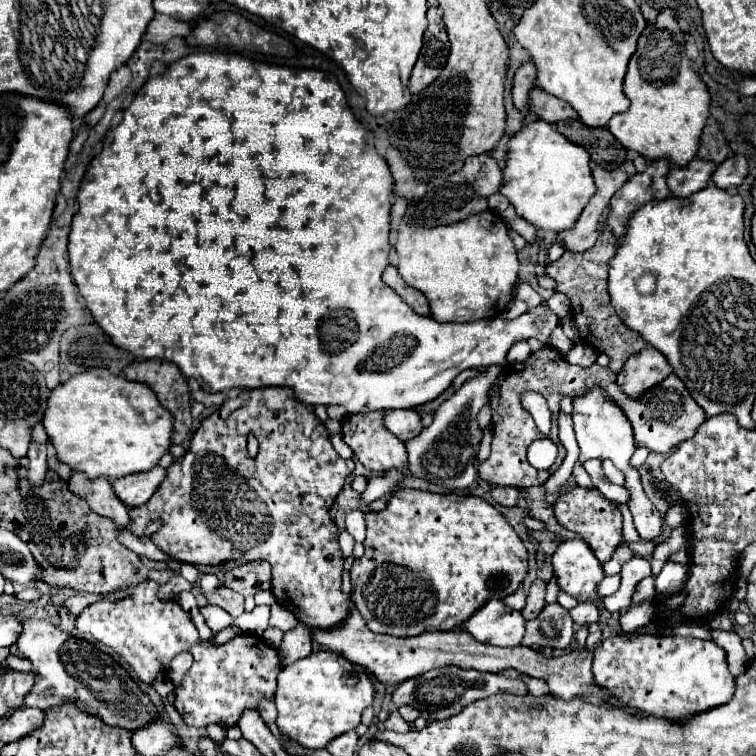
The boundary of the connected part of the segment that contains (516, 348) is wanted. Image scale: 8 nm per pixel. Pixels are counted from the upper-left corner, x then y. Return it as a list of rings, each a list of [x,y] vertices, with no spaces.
[[[515,341],[515,345],[509,349],[507,361],[525,361],[529,357],[531,349],[527,345],[527,341]]]

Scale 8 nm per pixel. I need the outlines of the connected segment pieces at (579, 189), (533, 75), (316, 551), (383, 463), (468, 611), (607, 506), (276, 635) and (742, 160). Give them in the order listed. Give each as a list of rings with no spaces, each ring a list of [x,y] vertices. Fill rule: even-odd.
[[[533,121],[509,141],[503,185],[499,191],[509,199],[519,217],[527,219],[537,229],[561,233],[573,229],[579,213],[595,195],[595,181],[589,163],[589,153],[581,145],[567,141],[567,137],[555,131],[551,123]]]
[[[533,63],[521,65],[515,73],[515,79],[513,79],[513,103],[521,111],[521,115],[525,115],[525,117],[531,115],[533,119],[539,119],[539,117],[535,117],[535,113],[531,113],[531,109],[527,109],[527,93],[531,93],[531,89],[535,89],[535,87],[537,87],[537,69],[535,69],[535,65]]]
[[[259,387],[259,389],[251,389],[251,391],[243,391],[239,393],[235,399],[225,401],[219,411],[215,411],[213,415],[209,415],[201,427],[195,431],[191,447],[187,451],[187,455],[183,459],[177,459],[169,469],[167,469],[167,477],[163,479],[163,483],[159,485],[159,489],[155,491],[155,495],[139,507],[129,509],[129,517],[131,517],[131,525],[127,525],[127,529],[137,535],[143,537],[145,529],[149,527],[149,523],[153,519],[161,519],[161,527],[151,535],[151,541],[161,549],[161,541],[173,541],[173,555],[169,555],[171,559],[177,559],[181,563],[191,563],[191,565],[219,565],[219,563],[227,563],[227,561],[255,561],[255,559],[265,559],[271,563],[271,571],[273,571],[273,595],[277,599],[277,603],[281,607],[287,608],[295,614],[297,619],[309,627],[321,627],[321,629],[329,629],[335,627],[343,621],[343,617],[347,617],[347,605],[349,599],[341,593],[341,573],[343,573],[343,557],[337,545],[337,527],[333,523],[333,519],[329,517],[329,509],[335,501],[335,497],[339,495],[339,491],[343,489],[345,477],[355,469],[353,459],[343,459],[337,455],[337,451],[333,449],[331,441],[329,441],[329,433],[325,429],[325,425],[317,419],[315,415],[315,407],[307,405],[307,403],[299,403],[293,395],[293,389],[287,387]],[[249,433],[253,433],[259,441],[259,453],[255,459],[249,457],[247,453],[247,437]]]
[[[379,409],[375,413],[365,413],[365,415],[345,415],[341,421],[343,441],[353,449],[355,457],[373,473],[385,473],[391,467],[397,467],[397,469],[407,467],[405,443],[399,441],[399,437],[395,437],[391,431],[387,431],[387,427],[383,425],[385,413],[387,413],[385,409]]]
[[[399,489],[387,503],[387,507],[383,511],[377,513],[365,513],[365,523],[367,523],[367,537],[363,541],[365,545],[365,553],[361,559],[357,559],[349,571],[351,575],[351,599],[357,605],[359,613],[363,615],[367,627],[373,633],[387,633],[387,635],[397,635],[397,637],[411,637],[411,635],[419,635],[425,631],[451,631],[455,627],[459,627],[467,617],[471,617],[487,599],[491,597],[507,597],[511,593],[517,591],[517,587],[521,585],[523,577],[527,575],[527,549],[523,545],[523,541],[519,539],[519,535],[515,533],[515,529],[509,525],[509,521],[493,507],[489,505],[485,499],[481,497],[473,497],[473,495],[457,495],[457,493],[431,493],[431,491],[421,491],[421,489]]]
[[[575,487],[573,491],[559,495],[559,499],[555,501],[555,519],[569,531],[581,535],[593,549],[595,557],[601,563],[607,563],[615,551],[615,547],[619,545],[619,541],[623,539],[623,517],[621,513],[597,491],[597,489],[583,489],[583,487]]]
[[[268,627],[262,637],[264,641],[267,641],[269,645],[278,648],[279,645],[282,642],[284,636],[284,632],[282,632],[280,629],[275,628],[275,627]]]
[[[731,155],[723,163],[717,165],[717,171],[713,173],[711,181],[719,189],[731,189],[731,187],[741,185],[741,181],[747,177],[747,173],[749,173],[747,157],[745,155]]]

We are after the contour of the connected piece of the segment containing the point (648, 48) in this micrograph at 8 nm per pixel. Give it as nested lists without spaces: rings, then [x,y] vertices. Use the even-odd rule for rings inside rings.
[[[663,7],[655,23],[647,23],[639,37],[637,51],[629,61],[623,85],[631,107],[609,121],[609,131],[625,149],[633,149],[649,159],[669,157],[675,165],[687,165],[697,157],[699,137],[711,105],[705,83],[685,55],[681,45],[683,37],[677,13],[671,7]]]

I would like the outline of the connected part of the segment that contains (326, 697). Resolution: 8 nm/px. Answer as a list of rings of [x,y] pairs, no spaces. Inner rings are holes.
[[[313,651],[309,657],[283,667],[277,677],[277,691],[275,691],[275,705],[279,711],[277,725],[285,737],[297,741],[299,745],[307,749],[323,749],[327,741],[331,741],[333,737],[355,729],[361,723],[363,709],[373,705],[373,699],[375,699],[373,681],[361,665],[355,665],[347,661],[343,655],[337,655],[333,651]]]

